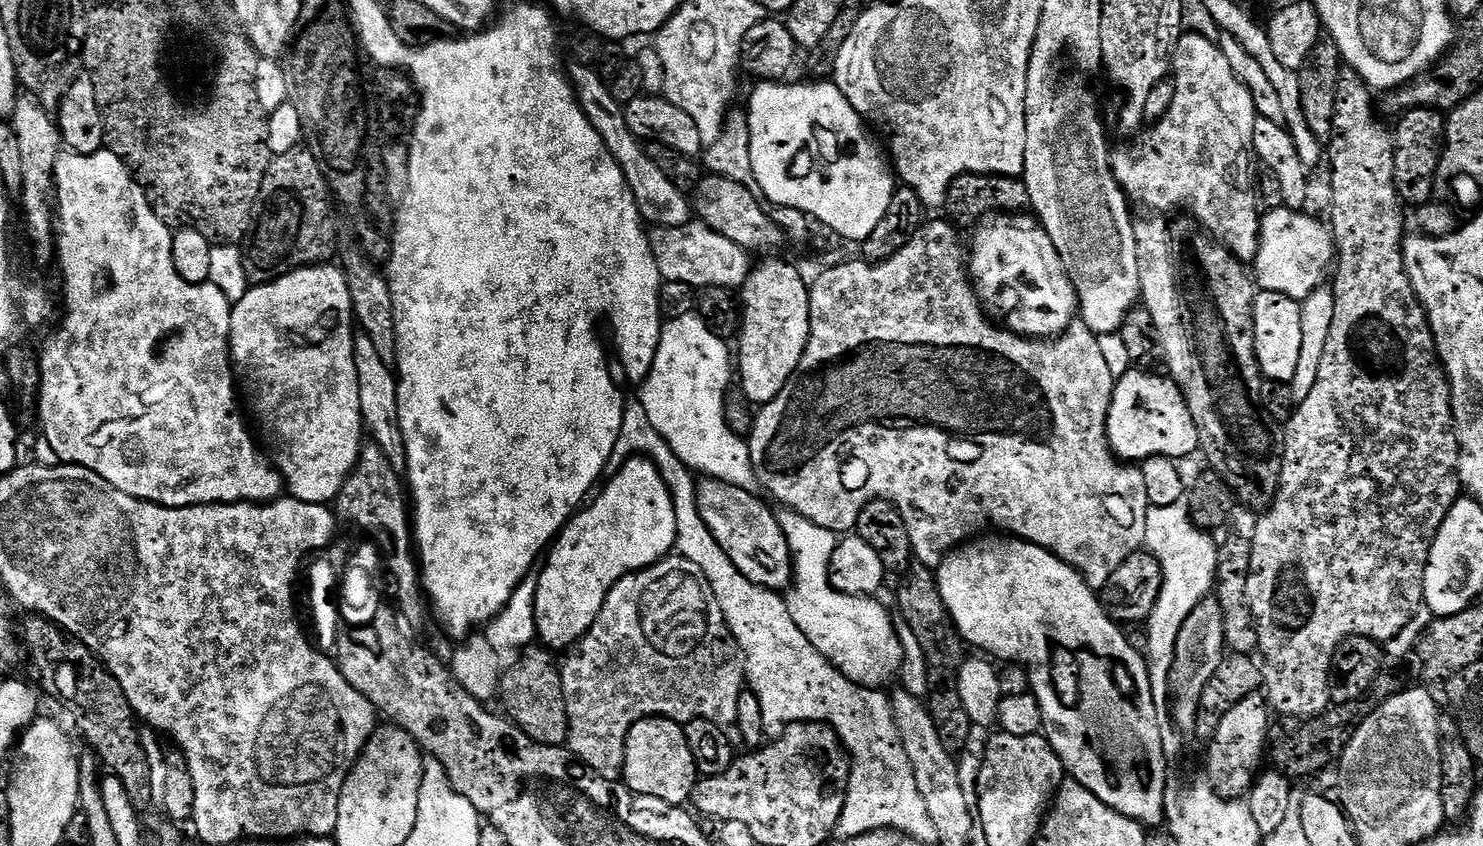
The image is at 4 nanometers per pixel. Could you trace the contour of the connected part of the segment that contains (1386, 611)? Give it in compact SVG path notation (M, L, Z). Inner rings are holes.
M1345 67L1340 73L1340 81L1336 87L1336 101L1334 102L1334 116L1333 116L1333 130L1330 147L1326 152L1327 163L1331 167L1332 180L1333 180L1333 202L1332 211L1330 213L1330 231L1334 241L1334 272L1336 268L1336 284L1331 285L1331 290L1334 294L1334 318L1330 325L1330 334L1326 340L1326 348L1322 353L1321 365L1318 366L1318 378L1314 384L1313 390L1310 391L1310 396L1298 404L1298 407L1287 417L1288 429L1282 432L1282 455L1280 457L1280 485L1276 491L1276 497L1272 500L1270 507L1263 509L1259 513L1260 521L1256 524L1256 529L1253 530L1252 536L1250 535L1250 543L1252 545L1252 553L1250 554L1249 570L1251 572L1250 584L1250 600L1252 618L1255 621L1256 630L1258 632L1258 652L1262 654L1262 684L1264 687L1264 696L1268 701L1271 711L1279 714L1280 716L1292 716L1304 719L1306 717L1319 716L1320 713L1328 711L1330 704L1330 686L1328 685L1328 671L1332 665L1332 659L1336 653L1336 646L1340 643L1341 639L1345 636L1365 636L1377 642L1387 642L1394 640L1395 637L1407 626L1408 623L1414 618L1414 614L1424 604L1424 575L1426 574L1426 566L1430 558L1430 550L1434 538L1438 534L1438 530L1442 526L1442 522L1446 518L1446 514L1450 514L1450 510L1454 506L1456 500L1461 499L1462 485L1460 482L1460 473L1458 471L1460 466L1460 447L1458 446L1458 438L1456 437L1456 426L1452 423L1452 385L1448 383L1447 375L1438 363L1438 353L1436 350L1436 337L1433 336L1431 329L1428 326L1428 318L1425 315L1423 306L1420 305L1419 300L1416 299L1416 292L1411 288L1411 283L1408 280L1407 274L1404 273L1404 253L1402 251L1402 231L1404 224L1400 221L1400 208L1402 209L1402 201L1400 195L1396 192L1396 185L1392 182L1392 171L1394 170L1394 136L1391 131L1388 132L1382 125L1376 121L1377 113L1374 111L1374 100L1372 104L1372 96L1374 96L1373 89L1369 88L1364 83L1364 79L1357 72L1350 67Z

